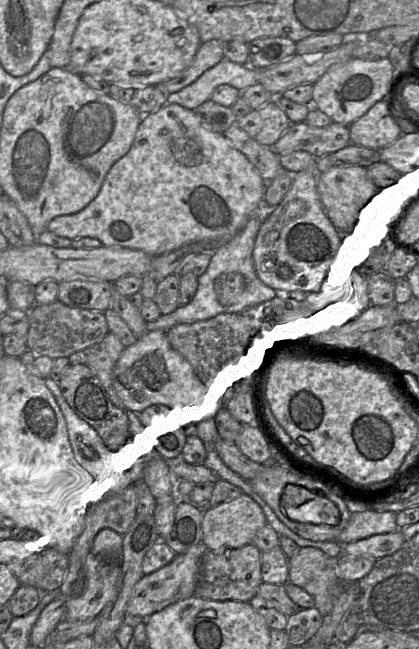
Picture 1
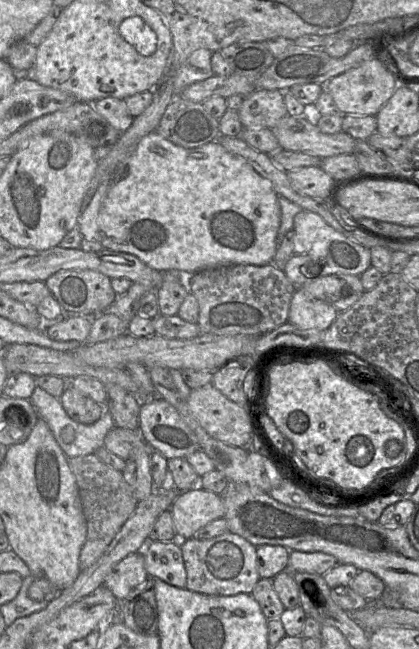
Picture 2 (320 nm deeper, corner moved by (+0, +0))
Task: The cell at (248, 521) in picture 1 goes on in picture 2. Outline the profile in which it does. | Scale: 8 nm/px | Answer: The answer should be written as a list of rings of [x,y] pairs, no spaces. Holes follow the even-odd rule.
[[[199,484],[178,493],[169,510],[178,540],[193,538],[201,528],[225,515],[222,495],[201,488]]]

